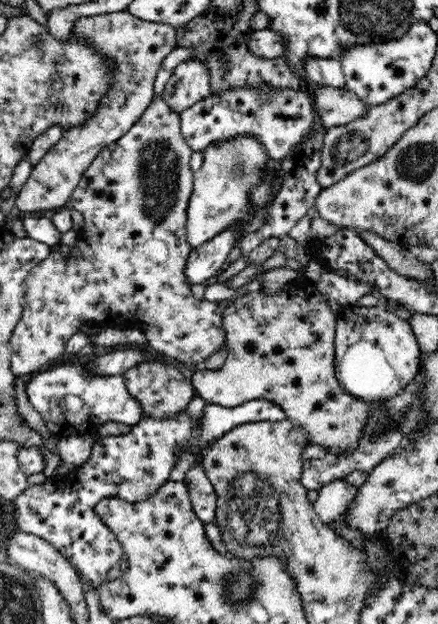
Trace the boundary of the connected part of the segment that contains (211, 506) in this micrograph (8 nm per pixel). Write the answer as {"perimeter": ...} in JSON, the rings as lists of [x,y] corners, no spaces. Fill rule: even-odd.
{"perimeter":[[[196,462],[185,475],[189,497],[196,516],[203,523],[212,523],[215,519],[217,494],[213,484],[205,474],[200,462]]]}

